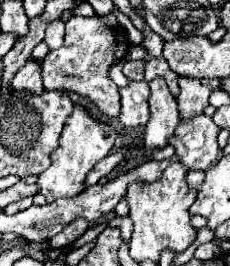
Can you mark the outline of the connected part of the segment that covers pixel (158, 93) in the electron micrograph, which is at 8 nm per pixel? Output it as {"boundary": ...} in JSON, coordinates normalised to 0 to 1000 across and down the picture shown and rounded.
{"boundary":[[[678,289],[652,320],[652,455],[626,492],[626,545],[635,575],[661,575],[670,560],[722,553],[739,508],[757,500],[783,425],[765,395],[765,365],[739,350],[739,335],[713,320],[704,289]]]}

